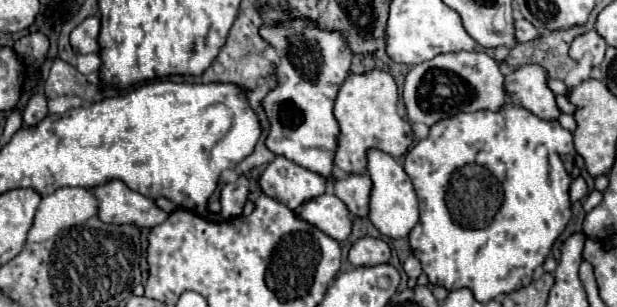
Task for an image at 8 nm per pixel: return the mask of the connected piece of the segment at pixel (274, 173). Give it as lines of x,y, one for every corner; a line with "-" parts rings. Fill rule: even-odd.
276,156
260,176
260,188
264,194
286,204
290,210
300,208
310,198
326,192
326,178
290,162
284,156

